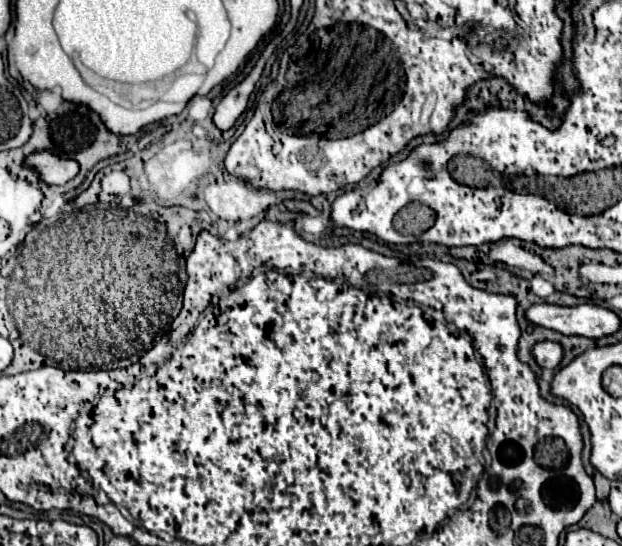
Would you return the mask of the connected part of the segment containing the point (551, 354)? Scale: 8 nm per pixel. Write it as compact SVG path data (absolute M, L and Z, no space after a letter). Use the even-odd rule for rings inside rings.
M546 340L546 342L538 342L538 344L534 346L532 354L534 354L536 362L538 362L542 368L554 370L554 368L562 362L562 358L564 358L564 348L562 348L562 344L558 344L558 342L548 342L548 340Z

